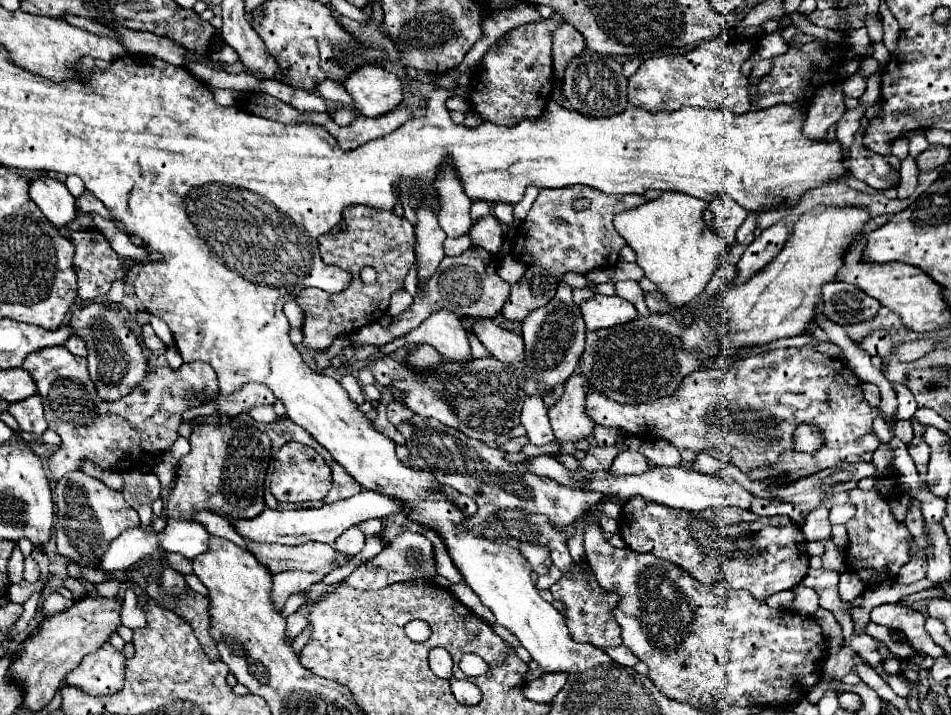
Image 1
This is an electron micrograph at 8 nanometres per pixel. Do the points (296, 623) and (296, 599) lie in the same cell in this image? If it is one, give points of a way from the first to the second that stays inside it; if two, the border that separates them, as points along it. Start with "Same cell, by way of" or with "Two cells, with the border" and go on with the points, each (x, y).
Two cells, with the border (286, 619), (287, 617), (289, 617), (289, 615), (295, 613), (295, 611), (303, 608)

